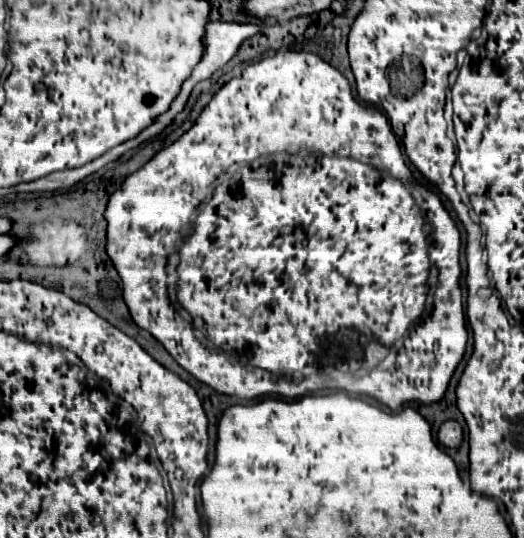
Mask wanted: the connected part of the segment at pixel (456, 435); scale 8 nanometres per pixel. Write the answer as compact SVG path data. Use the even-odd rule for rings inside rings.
M444 421L438 429L438 441L444 447L458 447L462 443L462 427L458 421Z

